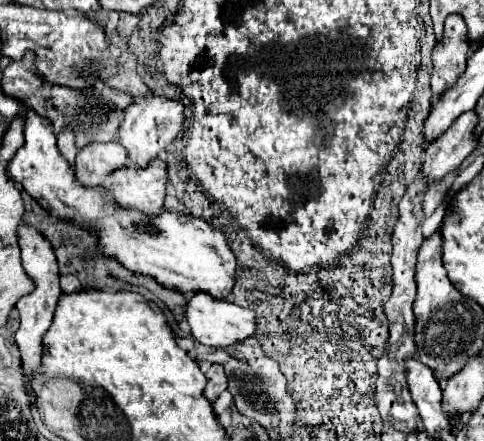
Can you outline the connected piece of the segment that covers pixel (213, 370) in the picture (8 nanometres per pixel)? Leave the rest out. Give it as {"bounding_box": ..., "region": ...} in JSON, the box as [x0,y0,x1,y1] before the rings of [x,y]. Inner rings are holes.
{"bounding_box":[204,363,226,403],"region":[[[214,363],[210,367],[210,371],[206,373],[206,379],[208,379],[208,385],[204,389],[204,395],[214,403],[216,397],[226,389],[226,373],[224,373],[224,367],[220,363]]]}

